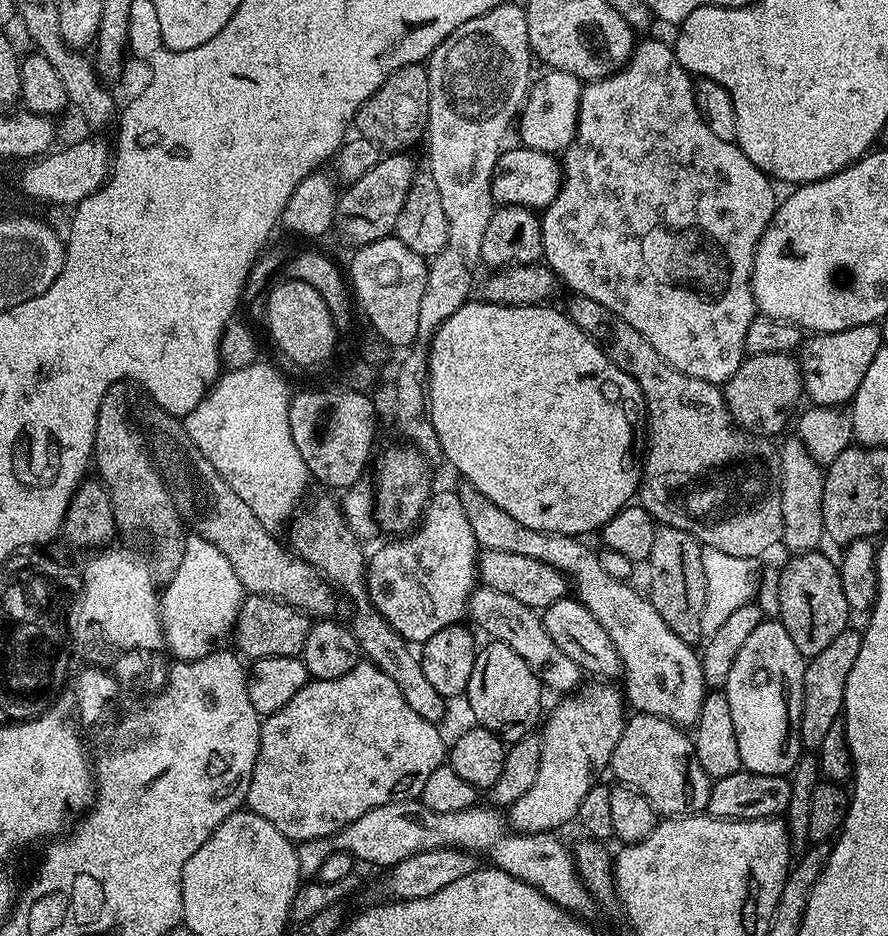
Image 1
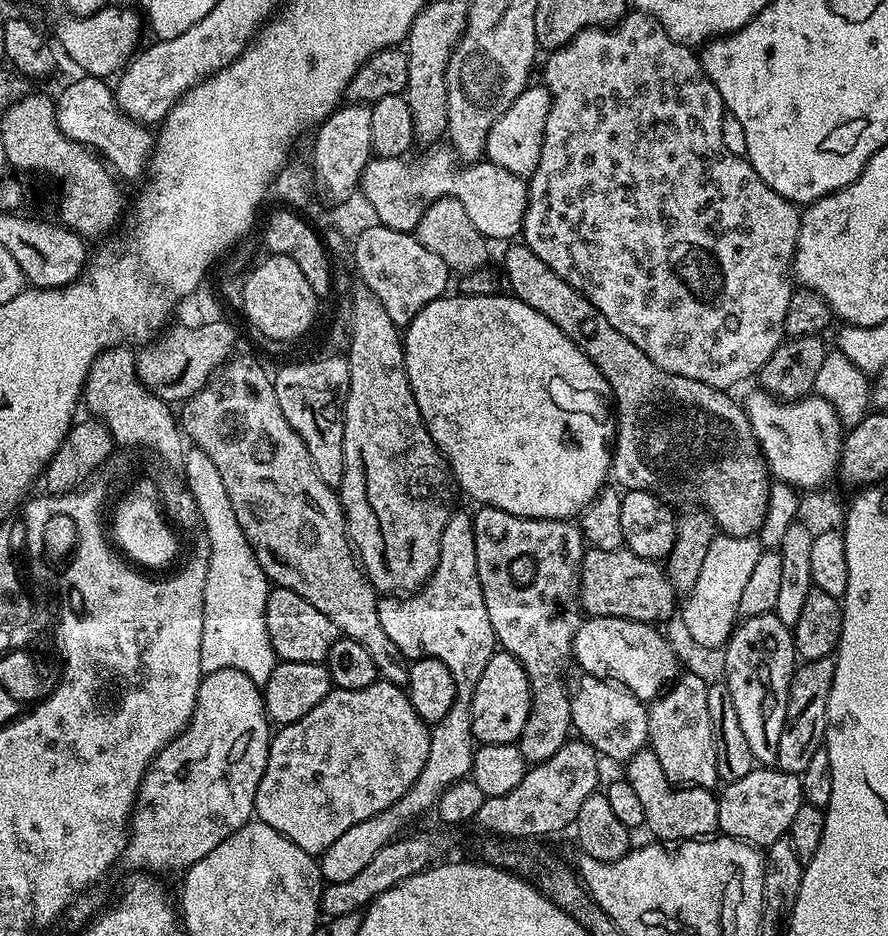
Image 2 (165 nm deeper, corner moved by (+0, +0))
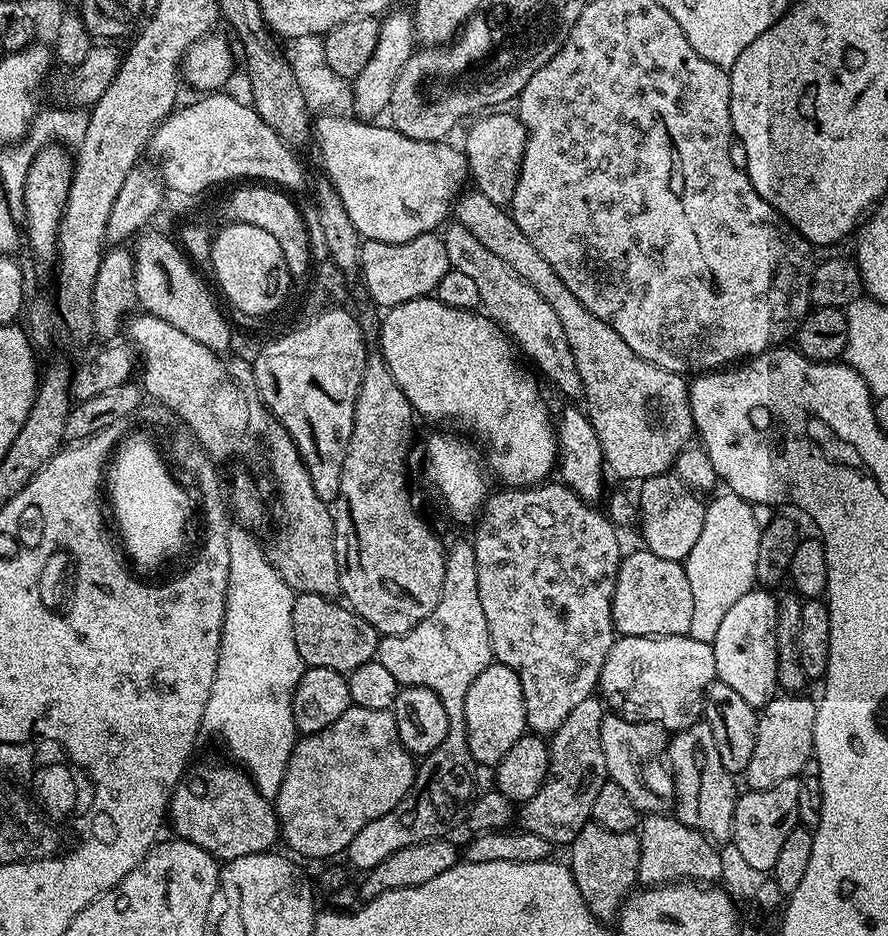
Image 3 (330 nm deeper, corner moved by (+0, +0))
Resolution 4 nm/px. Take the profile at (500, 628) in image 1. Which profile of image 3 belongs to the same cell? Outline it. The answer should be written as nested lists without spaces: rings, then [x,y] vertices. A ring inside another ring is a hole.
[[[617,713],[606,714],[603,718],[602,735],[602,754],[606,754],[606,766],[611,780],[618,782],[618,786],[622,786],[622,790],[626,790],[626,794],[630,794],[630,802],[634,802],[634,806],[640,809],[644,814],[664,814],[673,807],[676,791],[674,790],[674,782],[672,774],[667,763],[652,760],[649,764],[644,764],[644,748],[660,748],[663,749],[668,736],[667,729],[658,723],[652,723],[649,720],[637,721],[623,718]]]

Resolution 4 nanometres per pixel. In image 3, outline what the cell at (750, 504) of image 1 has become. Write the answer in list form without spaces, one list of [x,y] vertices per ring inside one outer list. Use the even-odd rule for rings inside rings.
[[[464,190],[454,201],[454,220],[470,230],[490,254],[502,258],[518,278],[530,282],[530,286],[550,302],[554,314],[558,314],[584,387],[582,400],[588,403],[586,415],[598,434],[598,442],[602,442],[607,471],[620,480],[633,482],[665,475],[675,465],[678,454],[694,440],[689,381],[681,373],[646,362],[626,346],[618,330],[606,326],[602,318],[594,318],[594,314],[566,290],[566,282],[554,274],[554,266],[538,254],[530,238],[518,230],[518,222],[514,222],[507,207],[490,202],[481,192]]]

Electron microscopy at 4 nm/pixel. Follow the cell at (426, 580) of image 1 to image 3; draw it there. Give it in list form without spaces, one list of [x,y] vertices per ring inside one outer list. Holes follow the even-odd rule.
[[[465,538],[465,540],[456,540],[453,544],[449,543],[447,545],[446,559],[444,562],[444,585],[442,586],[442,594],[438,598],[438,606],[434,606],[432,613],[422,622],[418,622],[418,626],[414,626],[414,630],[410,630],[406,634],[398,634],[397,636],[380,636],[374,659],[378,662],[382,662],[382,666],[386,666],[386,670],[390,670],[390,674],[394,674],[394,678],[402,686],[426,686],[430,690],[434,690],[434,694],[438,694],[438,698],[442,698],[442,706],[446,706],[448,733],[442,742],[442,746],[438,746],[438,750],[434,750],[429,756],[425,756],[419,761],[416,770],[416,779],[412,782],[412,789],[402,798],[402,802],[398,802],[398,806],[394,806],[394,810],[382,814],[382,818],[374,818],[374,822],[366,822],[366,826],[362,826],[362,830],[358,830],[358,834],[354,834],[354,842],[350,842],[350,846],[346,853],[346,859],[348,859],[354,867],[360,868],[359,871],[361,873],[369,872],[374,866],[378,866],[378,862],[390,858],[390,854],[394,854],[396,850],[403,850],[406,846],[414,846],[415,844],[426,842],[427,840],[441,839],[441,837],[447,833],[444,831],[446,831],[459,816],[461,819],[462,813],[469,807],[470,801],[474,796],[474,791],[472,792],[472,768],[474,769],[474,761],[470,754],[468,735],[466,734],[466,690],[470,690],[470,682],[474,682],[474,678],[478,678],[478,674],[482,674],[482,670],[486,670],[486,666],[493,663],[494,657],[492,655],[492,643],[490,642],[490,630],[486,626],[486,614],[482,614],[482,602],[478,599],[478,558],[476,557],[476,551],[474,550],[471,539]]]

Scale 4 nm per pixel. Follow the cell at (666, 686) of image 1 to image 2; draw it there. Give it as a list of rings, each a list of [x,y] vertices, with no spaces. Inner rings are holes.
[[[692,672],[677,675],[670,690],[661,692],[647,705],[648,744],[674,784],[712,790],[717,787],[720,775],[714,758],[714,730],[710,726],[710,710],[706,703],[708,685],[707,679]]]

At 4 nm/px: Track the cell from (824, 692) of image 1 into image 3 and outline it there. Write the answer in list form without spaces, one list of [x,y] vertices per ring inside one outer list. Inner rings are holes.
[[[777,694],[770,703],[759,709],[754,738],[754,754],[750,754],[748,768],[742,773],[748,779],[747,787],[751,790],[770,790],[778,782],[786,782],[799,777],[814,756],[814,722],[816,721],[817,701],[808,694]]]

